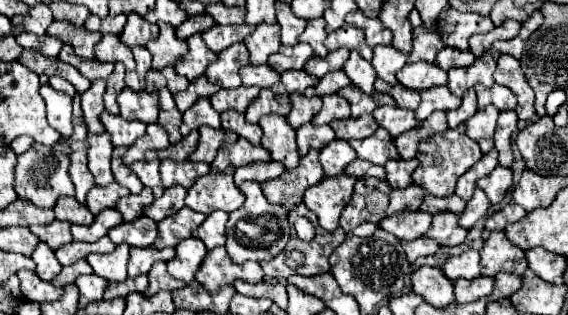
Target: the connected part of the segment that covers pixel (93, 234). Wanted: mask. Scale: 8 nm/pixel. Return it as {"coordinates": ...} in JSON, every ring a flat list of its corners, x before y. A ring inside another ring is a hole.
{"coordinates":[[105,209,103,213,99,213,93,221,93,225,83,227,83,225,71,225,71,235,75,241,97,241,101,237,107,235,107,231,111,227,121,225,121,213,117,213,117,209]]}

